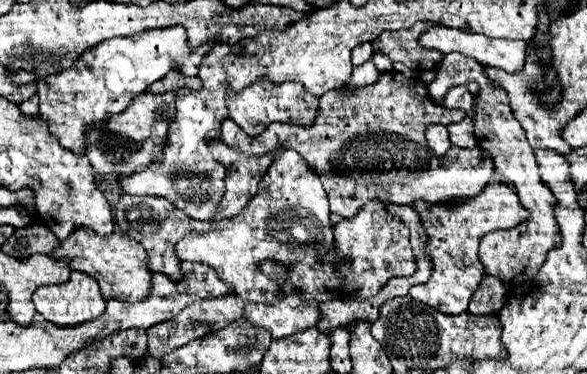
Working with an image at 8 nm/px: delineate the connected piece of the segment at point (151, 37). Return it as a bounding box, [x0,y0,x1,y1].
[37,25,217,153]

